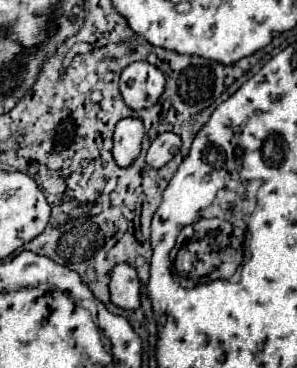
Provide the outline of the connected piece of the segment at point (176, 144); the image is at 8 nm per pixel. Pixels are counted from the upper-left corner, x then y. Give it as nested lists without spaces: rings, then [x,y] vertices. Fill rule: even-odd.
[[[174,133],[158,135],[152,141],[152,145],[150,145],[148,153],[146,153],[146,163],[150,167],[154,167],[154,169],[160,169],[162,165],[166,165],[180,151],[180,145],[182,145],[182,141]]]

